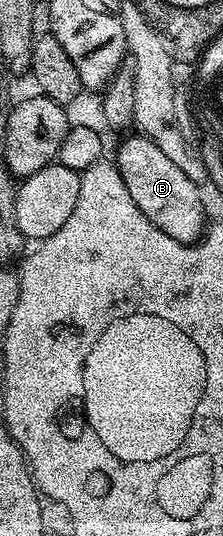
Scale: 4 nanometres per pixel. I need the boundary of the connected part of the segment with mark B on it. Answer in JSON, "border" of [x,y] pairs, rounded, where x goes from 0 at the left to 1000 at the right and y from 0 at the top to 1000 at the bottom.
{"border":[[[623,246],[578,248],[574,254],[561,265],[552,261],[525,271],[511,300],[547,328],[547,343],[565,343],[565,358],[583,358],[583,373],[601,373],[655,410],[744,433],[744,440],[780,440],[780,448],[848,455],[892,451],[924,429],[892,345],[852,336],[691,261]]]}

